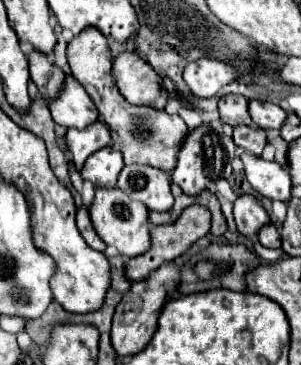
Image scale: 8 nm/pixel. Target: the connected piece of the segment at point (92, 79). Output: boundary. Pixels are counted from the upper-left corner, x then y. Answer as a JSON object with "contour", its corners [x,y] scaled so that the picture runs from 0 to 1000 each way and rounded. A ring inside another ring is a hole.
{"contour":[[[272,82],[272,93],[226,121],[219,148],[239,208],[279,236],[279,247],[319,285],[332,312],[326,329],[359,345],[372,367],[372,400],[412,422],[412,449],[492,449],[565,471],[571,455],[585,455],[585,411],[598,411],[598,389],[611,389],[605,378],[625,362],[611,329],[591,312],[565,318],[545,301],[439,290],[412,274],[372,214],[372,153],[359,110],[346,104],[346,93],[332,93],[332,82]]]}

